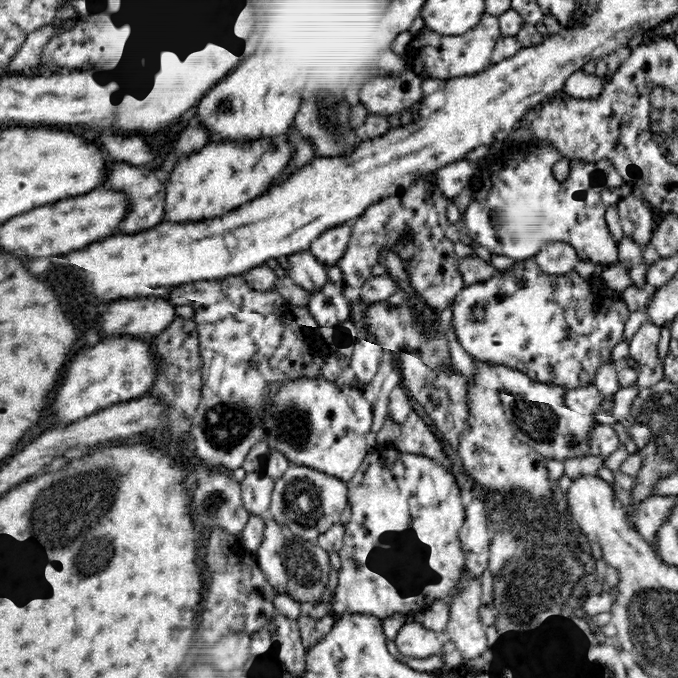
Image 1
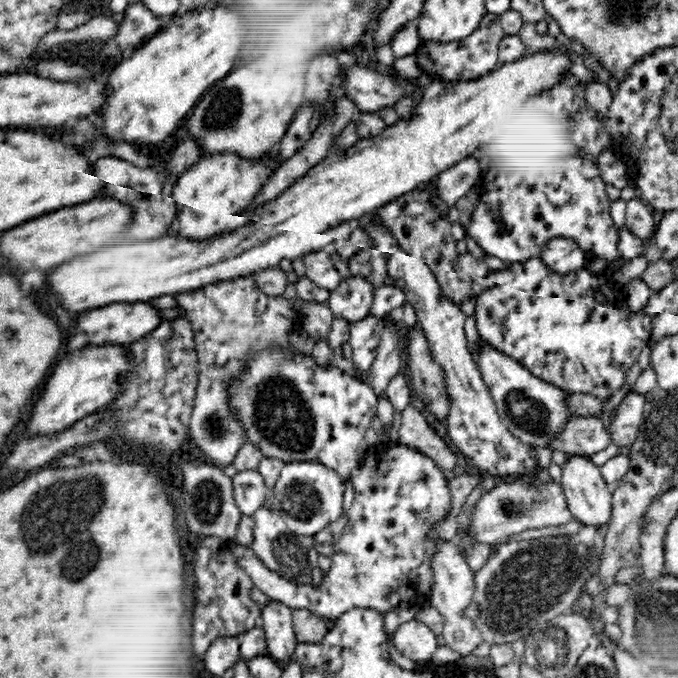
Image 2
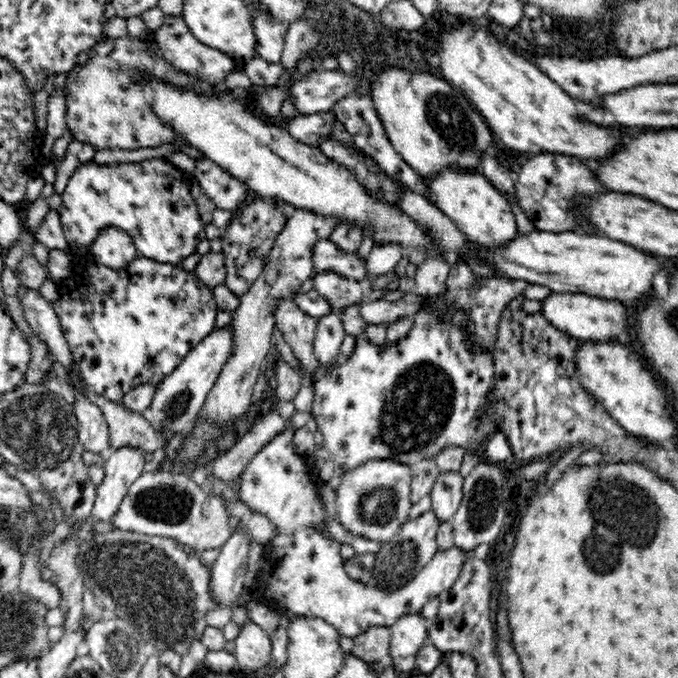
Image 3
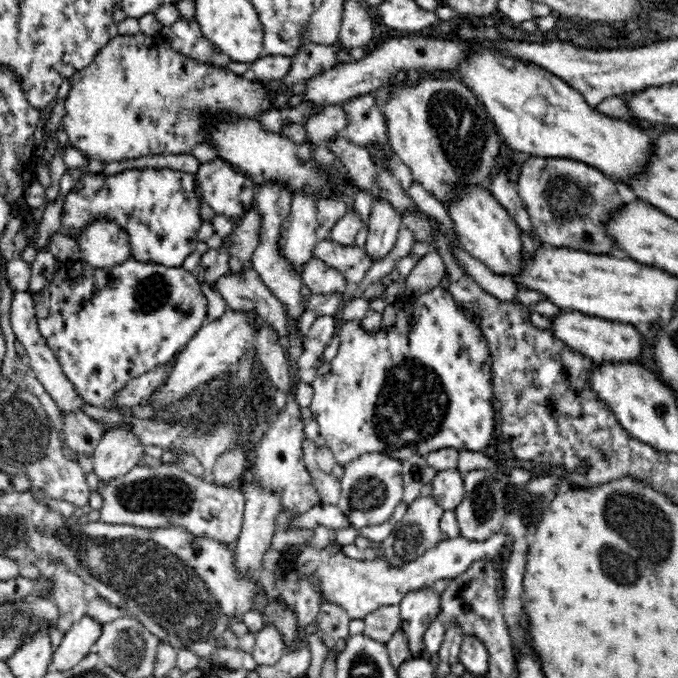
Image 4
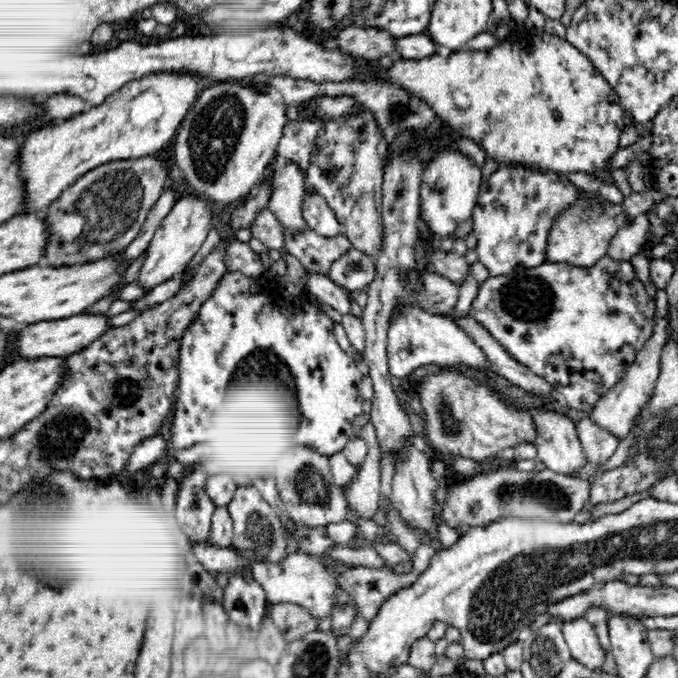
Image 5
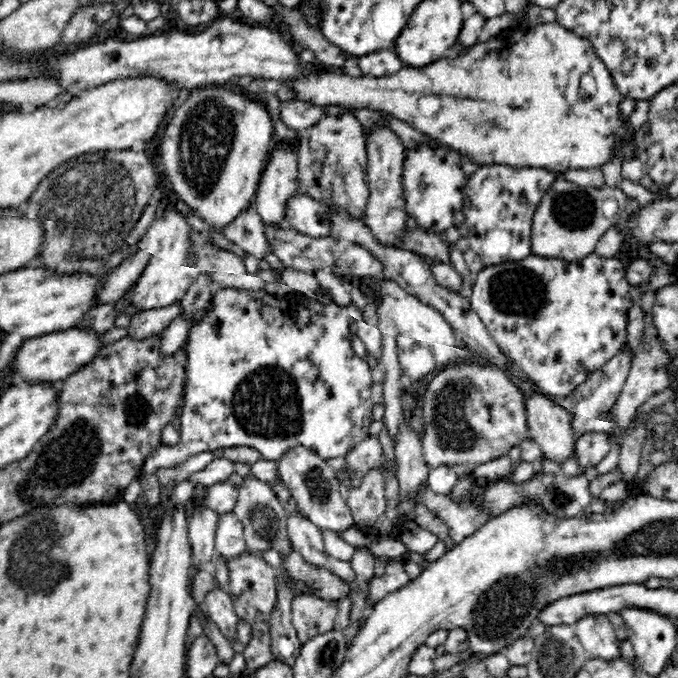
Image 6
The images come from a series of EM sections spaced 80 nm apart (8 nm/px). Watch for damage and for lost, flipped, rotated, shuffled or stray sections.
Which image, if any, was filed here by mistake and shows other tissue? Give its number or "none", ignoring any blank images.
none

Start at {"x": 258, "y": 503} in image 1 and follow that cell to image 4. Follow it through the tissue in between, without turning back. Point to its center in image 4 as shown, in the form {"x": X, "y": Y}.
{"x": 448, "y": 487}

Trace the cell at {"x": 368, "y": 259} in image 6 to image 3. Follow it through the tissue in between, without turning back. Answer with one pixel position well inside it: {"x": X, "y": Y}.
{"x": 342, "y": 291}

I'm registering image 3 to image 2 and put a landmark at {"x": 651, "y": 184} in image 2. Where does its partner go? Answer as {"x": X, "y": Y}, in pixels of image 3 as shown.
{"x": 18, "y": 181}

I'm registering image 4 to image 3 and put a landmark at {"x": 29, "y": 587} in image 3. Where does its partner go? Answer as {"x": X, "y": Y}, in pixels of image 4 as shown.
{"x": 31, "y": 583}

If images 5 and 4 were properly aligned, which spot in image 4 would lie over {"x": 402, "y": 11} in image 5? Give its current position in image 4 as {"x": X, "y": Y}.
{"x": 293, "y": 32}

